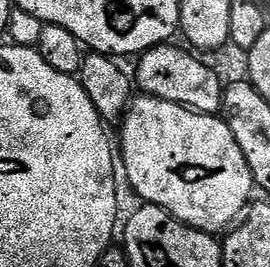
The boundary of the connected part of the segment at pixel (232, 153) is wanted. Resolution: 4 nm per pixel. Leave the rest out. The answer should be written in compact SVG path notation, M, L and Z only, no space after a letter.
M136 96L133 97L128 112L122 119L120 128L118 154L119 157L120 154L124 157L124 174L128 177L129 184L136 189L136 194L141 198L139 200L141 203L162 208L166 213L173 214L179 222L185 222L187 226L193 226L195 230L205 230L207 234L213 236L223 235L245 213L246 207L253 197L253 195L251 196L252 190L254 191L250 164L246 164L246 156L242 156L242 148L238 148L238 140L234 140L234 132L230 132L230 128L224 123L223 117L214 114L200 114L197 110L187 110L185 106L179 106L166 100L158 100L157 98L147 96Z

